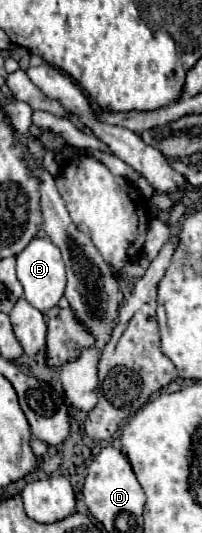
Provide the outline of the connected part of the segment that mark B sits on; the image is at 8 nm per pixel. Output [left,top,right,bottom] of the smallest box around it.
[16,237,66,313]

